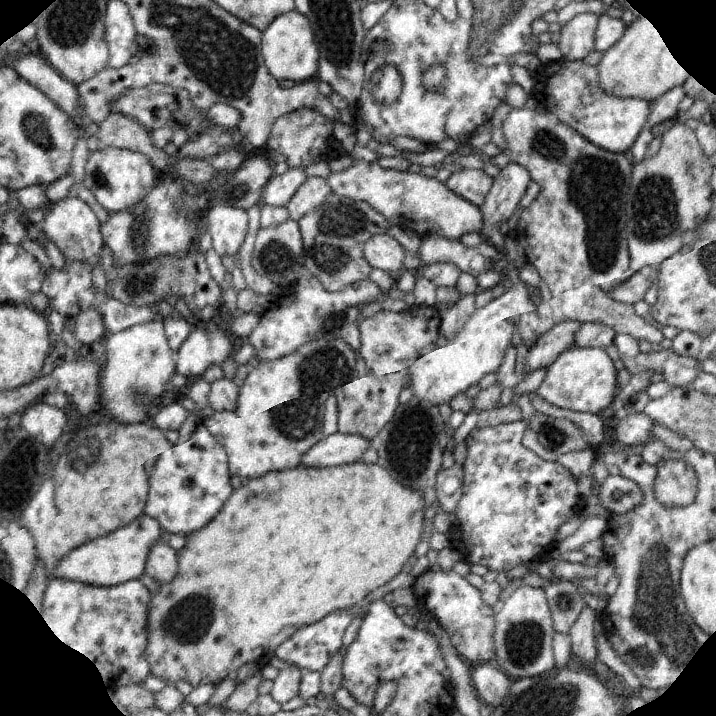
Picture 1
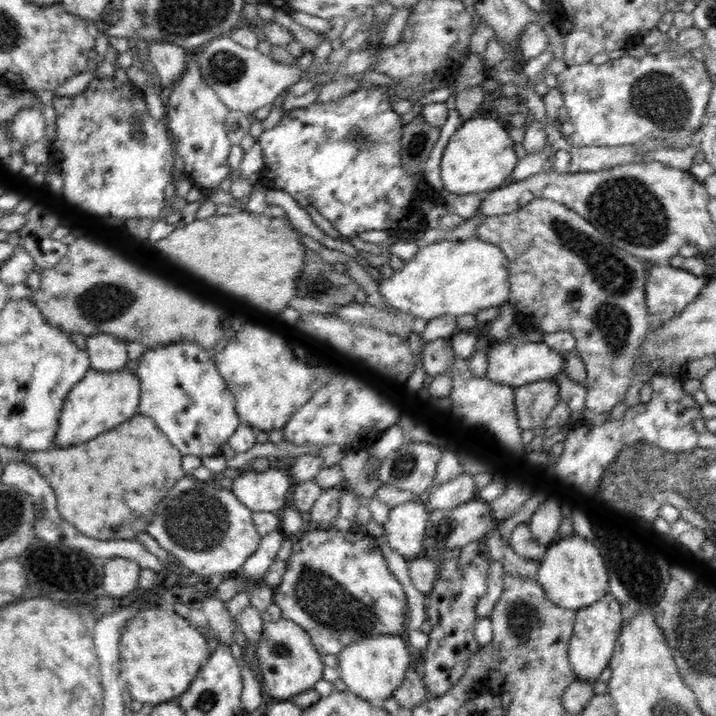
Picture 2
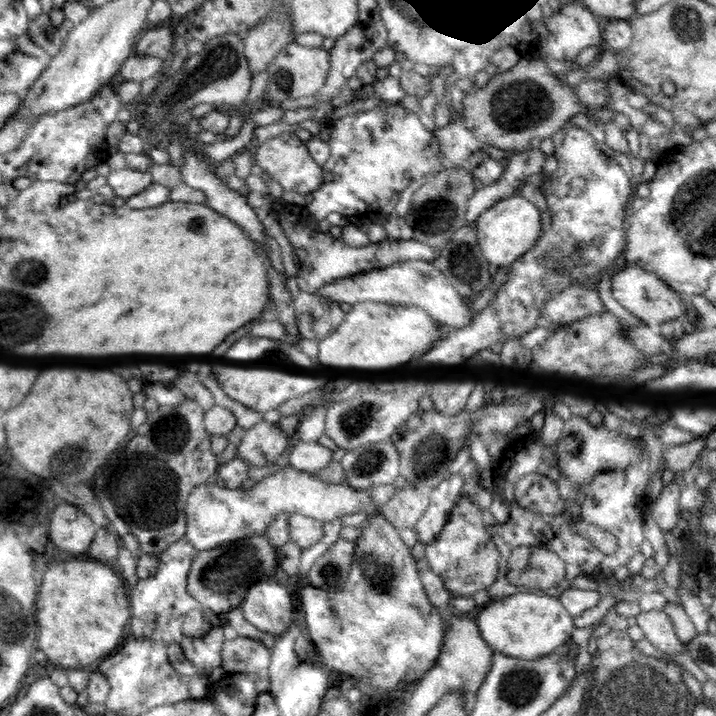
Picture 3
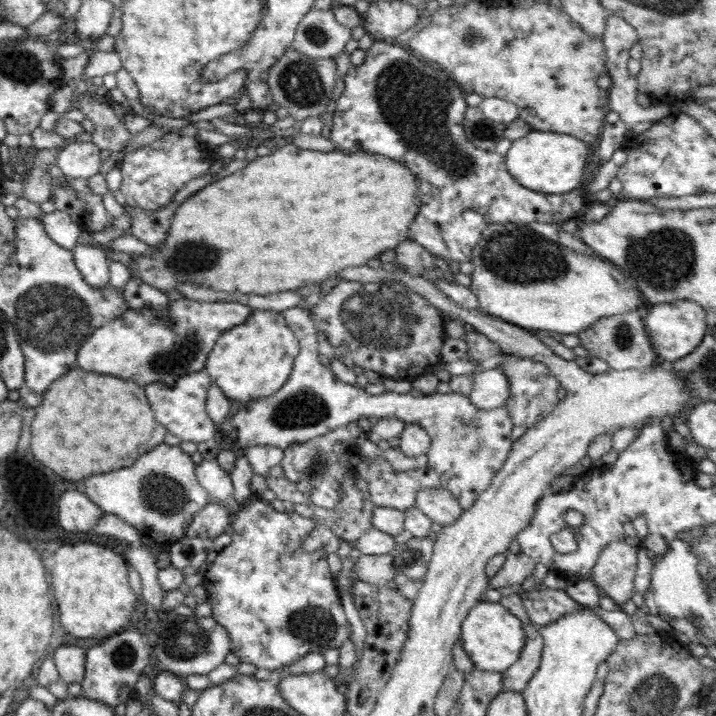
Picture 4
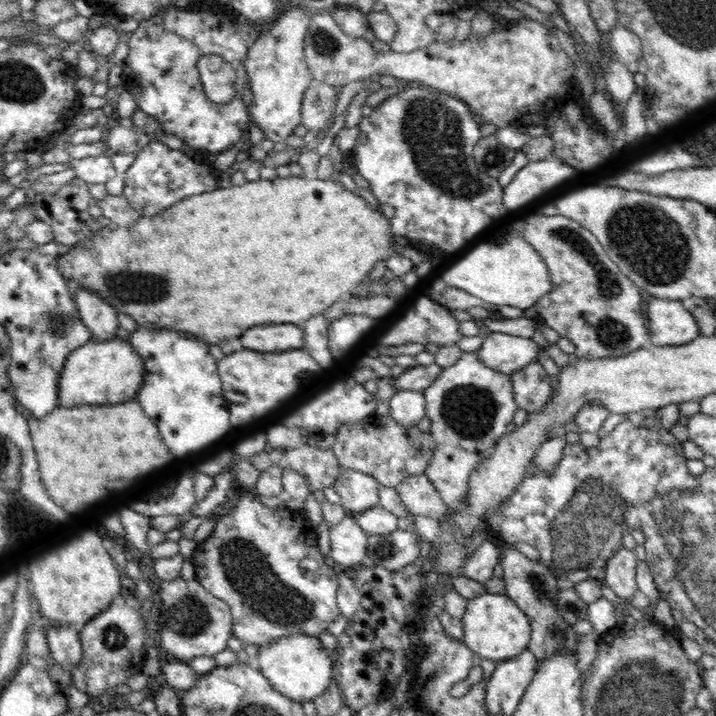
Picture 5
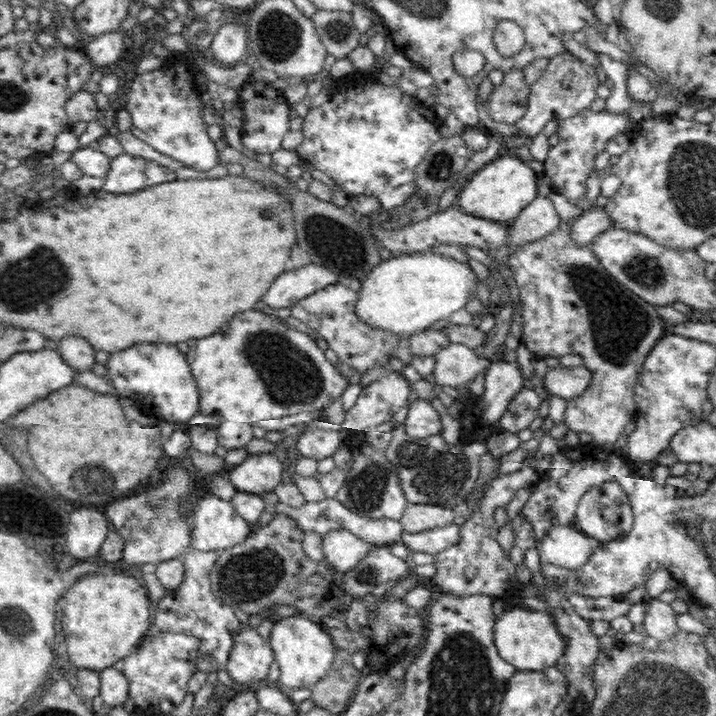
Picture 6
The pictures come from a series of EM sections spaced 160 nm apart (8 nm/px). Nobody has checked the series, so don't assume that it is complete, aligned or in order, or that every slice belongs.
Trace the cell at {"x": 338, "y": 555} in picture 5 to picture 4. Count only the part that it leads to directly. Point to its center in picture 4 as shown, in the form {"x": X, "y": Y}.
{"x": 379, "y": 570}

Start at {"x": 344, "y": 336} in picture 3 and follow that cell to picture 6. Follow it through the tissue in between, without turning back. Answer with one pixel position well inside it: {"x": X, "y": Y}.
{"x": 406, "y": 294}

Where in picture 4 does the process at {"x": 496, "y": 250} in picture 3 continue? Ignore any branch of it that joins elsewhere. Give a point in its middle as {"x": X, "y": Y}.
{"x": 549, "y": 163}

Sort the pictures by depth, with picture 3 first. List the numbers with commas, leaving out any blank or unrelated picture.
3, 6, 1, 2, 5, 4

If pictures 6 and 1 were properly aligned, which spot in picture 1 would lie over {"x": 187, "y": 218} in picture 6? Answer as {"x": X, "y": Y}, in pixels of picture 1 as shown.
{"x": 323, "y": 571}

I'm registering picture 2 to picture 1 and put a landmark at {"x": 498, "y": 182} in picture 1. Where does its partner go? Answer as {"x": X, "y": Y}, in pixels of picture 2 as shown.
{"x": 555, "y": 376}

